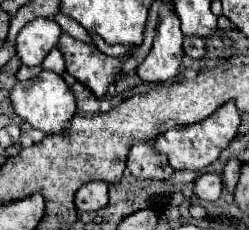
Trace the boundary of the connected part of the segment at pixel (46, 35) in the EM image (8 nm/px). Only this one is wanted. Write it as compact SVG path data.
M34 19L18 33L16 53L24 65L40 65L50 49L58 47L60 35L62 29L54 19Z

